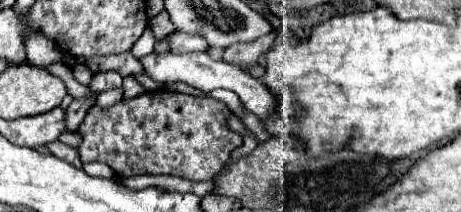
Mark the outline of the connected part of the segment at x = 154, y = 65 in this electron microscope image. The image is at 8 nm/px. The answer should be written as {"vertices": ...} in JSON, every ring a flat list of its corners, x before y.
{"vertices":[[167,53,167,55,145,55,139,59,145,67,145,73,153,79,153,81,167,81,167,83,175,83,175,81,183,81,203,93,209,93,217,87,229,89,233,93,239,95,239,99,243,101,245,109,255,113,259,119,267,119,279,113,279,105,281,105,281,97,273,95,273,91,269,91,263,81,255,79,253,75,249,75,247,71,243,71,237,65,229,65,225,61,215,61,209,57,209,53,189,53,189,55,175,55,175,53]]}

